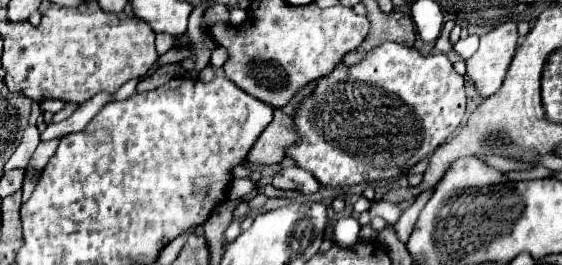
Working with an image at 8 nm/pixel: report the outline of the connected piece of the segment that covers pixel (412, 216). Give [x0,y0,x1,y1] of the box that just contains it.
[395,188,434,242]

